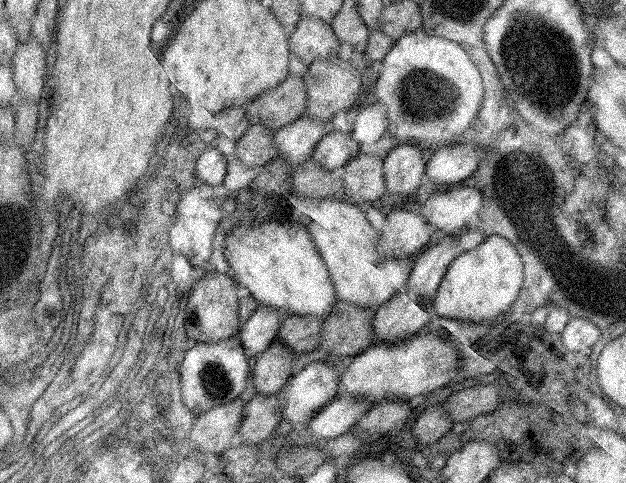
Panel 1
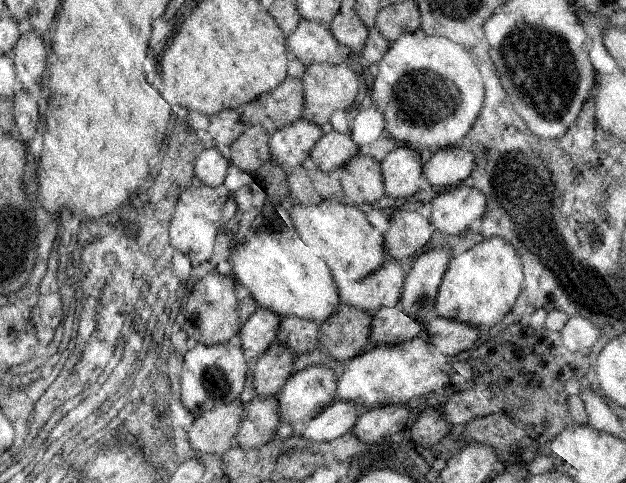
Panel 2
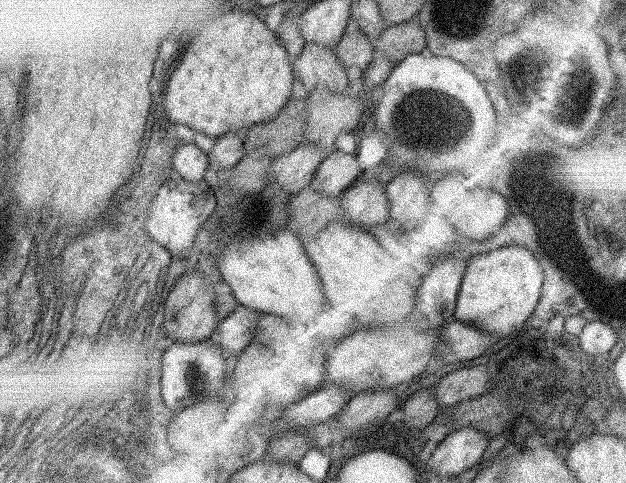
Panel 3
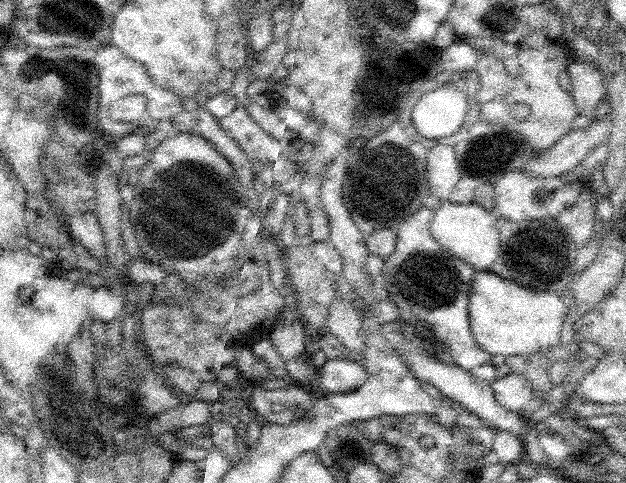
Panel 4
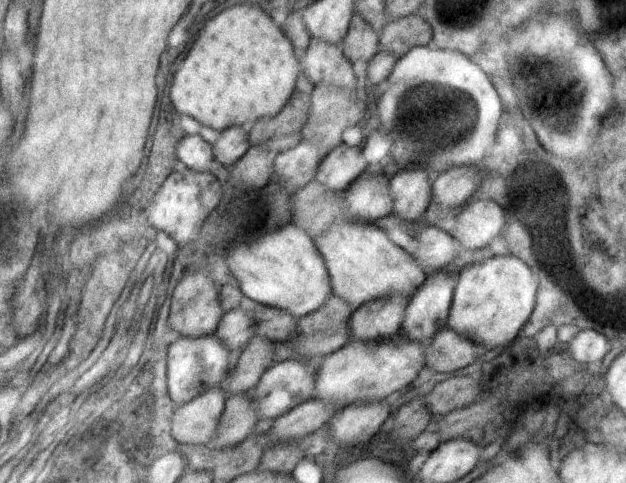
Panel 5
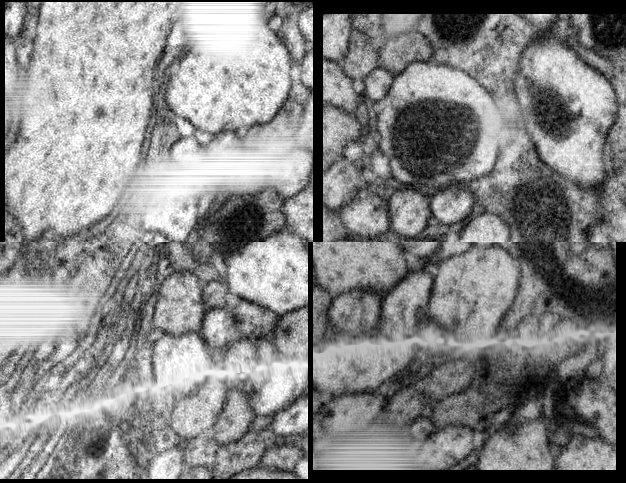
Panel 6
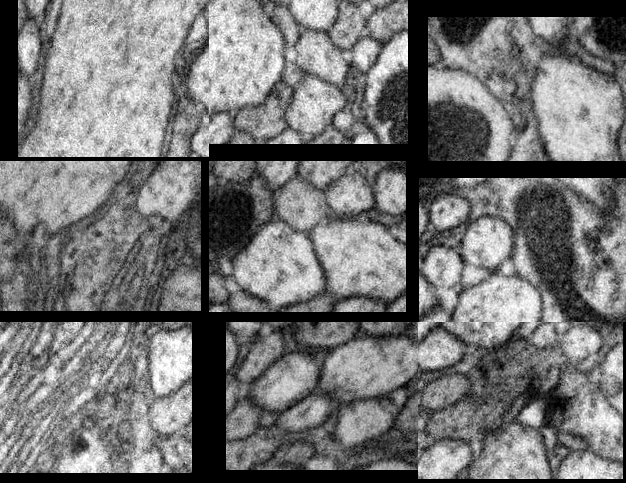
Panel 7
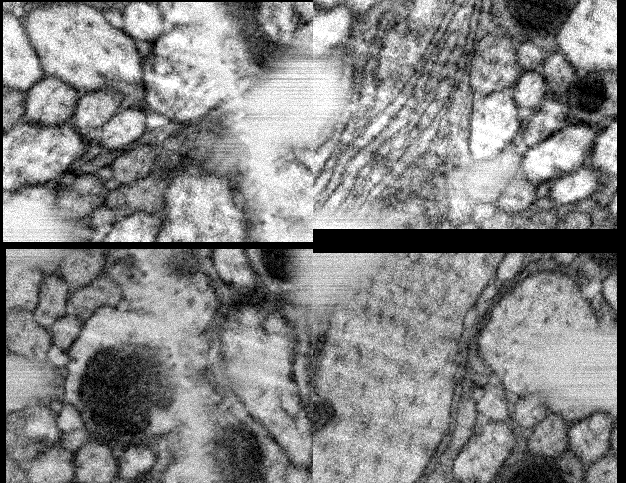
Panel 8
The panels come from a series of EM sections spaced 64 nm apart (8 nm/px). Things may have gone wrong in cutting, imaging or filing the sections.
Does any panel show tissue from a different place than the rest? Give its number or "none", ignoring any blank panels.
4

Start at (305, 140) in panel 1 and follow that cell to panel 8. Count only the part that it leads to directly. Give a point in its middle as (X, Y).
(592, 440)

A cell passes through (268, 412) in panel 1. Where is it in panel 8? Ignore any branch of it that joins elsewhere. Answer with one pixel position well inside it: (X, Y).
(521, 194)

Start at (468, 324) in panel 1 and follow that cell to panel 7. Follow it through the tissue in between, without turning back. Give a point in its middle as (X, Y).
(440, 351)

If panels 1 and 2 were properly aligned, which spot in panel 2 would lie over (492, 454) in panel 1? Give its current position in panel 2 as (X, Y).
(493, 454)

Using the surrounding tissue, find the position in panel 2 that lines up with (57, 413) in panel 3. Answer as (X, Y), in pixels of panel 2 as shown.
(77, 417)

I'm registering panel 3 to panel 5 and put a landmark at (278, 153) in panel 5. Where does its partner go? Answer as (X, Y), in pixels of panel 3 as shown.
(271, 161)

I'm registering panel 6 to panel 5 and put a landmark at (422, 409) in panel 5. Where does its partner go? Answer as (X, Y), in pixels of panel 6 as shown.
(420, 394)

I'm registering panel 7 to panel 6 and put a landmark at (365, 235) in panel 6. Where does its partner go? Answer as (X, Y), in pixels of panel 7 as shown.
(353, 209)

